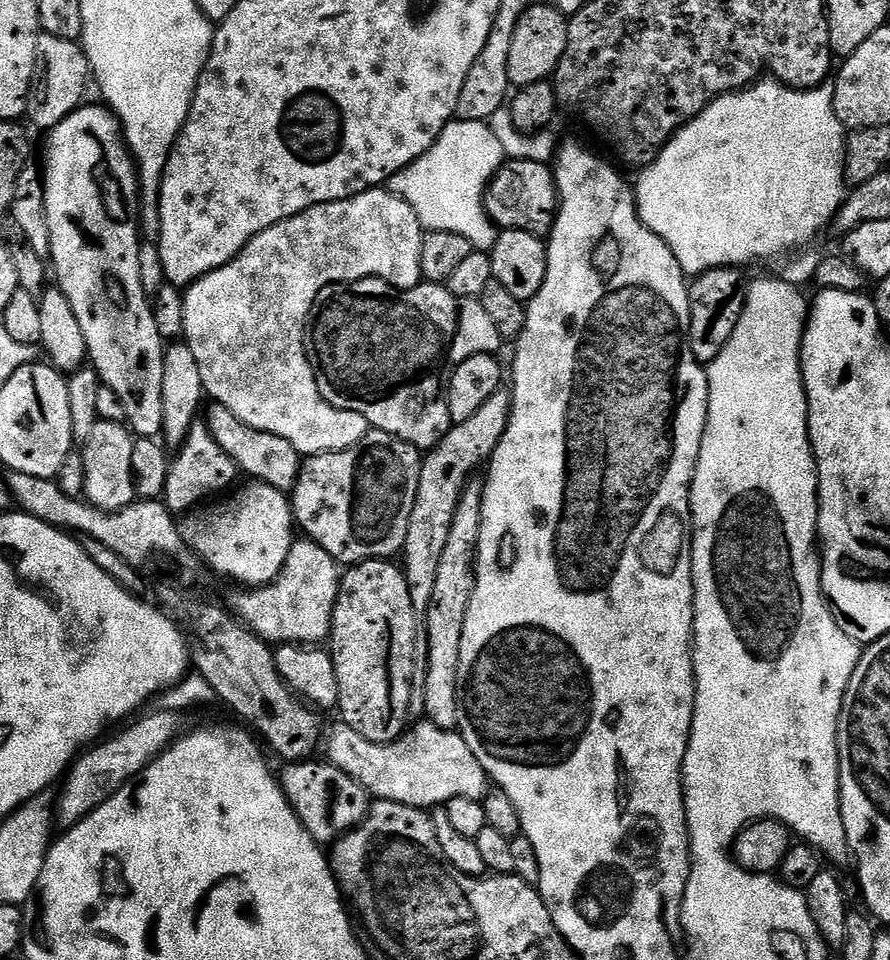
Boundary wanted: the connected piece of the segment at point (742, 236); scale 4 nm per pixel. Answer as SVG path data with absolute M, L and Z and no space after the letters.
M761 78L755 84L741 88L738 92L729 92L727 96L719 96L718 99L712 101L708 107L699 112L697 116L690 121L689 124L683 125L680 131L668 141L668 145L658 154L658 158L653 164L647 165L639 173L640 181L635 181L634 191L636 193L636 210L640 214L640 221L645 224L651 232L658 234L658 238L662 238L662 242L666 242L666 246L670 246L670 250L674 254L674 258L678 258L678 266L685 274L685 277L695 278L702 272L708 272L711 268L726 268L729 266L745 266L751 260L776 260L779 256L788 256L791 252L796 252L799 248L804 248L824 227L831 225L835 221L836 215L840 207L844 205L846 199L846 181L844 179L844 158L846 155L846 129L842 122L838 120L834 110L834 88L831 83L825 82L818 88L788 88L785 84L780 83L775 78Z

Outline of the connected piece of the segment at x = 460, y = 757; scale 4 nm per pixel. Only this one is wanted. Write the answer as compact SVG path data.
M427 718L413 723L410 731L394 744L370 742L350 725L336 722L329 732L327 729L326 748L327 744L330 763L342 770L342 774L350 774L376 800L432 810L454 798L483 801L490 791L488 773L482 762L474 758L474 750L466 746L459 731L434 726Z

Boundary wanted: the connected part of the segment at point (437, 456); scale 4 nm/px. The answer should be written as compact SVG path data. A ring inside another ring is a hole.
M501 390L490 394L476 413L466 422L458 422L448 429L420 461L418 494L414 494L414 510L410 514L410 526L406 530L406 542L402 549L402 567L410 590L410 602L414 602L417 617L427 617L430 598L434 598L434 581L438 579L438 562L442 562L442 550L450 538L450 526L454 522L454 510L458 510L458 498L468 481L473 479L475 468L483 469L492 459L512 413L512 393Z

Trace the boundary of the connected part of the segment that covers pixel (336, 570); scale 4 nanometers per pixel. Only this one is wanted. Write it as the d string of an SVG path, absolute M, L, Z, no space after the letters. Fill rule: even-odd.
M300 538L293 543L278 578L263 588L240 586L228 596L226 607L240 623L273 646L299 644L316 646L329 639L332 615L340 597L341 565L313 540Z

